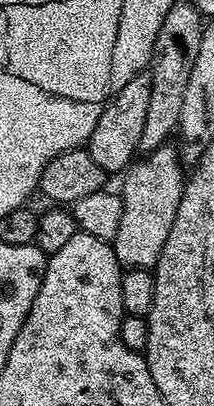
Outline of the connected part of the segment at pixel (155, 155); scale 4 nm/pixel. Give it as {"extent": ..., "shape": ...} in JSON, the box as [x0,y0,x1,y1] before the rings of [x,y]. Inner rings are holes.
{"extent":[110,146,186,269],"shape":[[[175,146],[159,147],[147,152],[143,158],[133,162],[123,172],[124,184],[118,187],[122,201],[122,222],[110,242],[112,252],[124,269],[155,268],[158,257],[162,257],[162,249],[166,249],[166,237],[170,237],[174,216],[178,214],[178,201],[182,201],[186,182],[186,167],[181,152]]]}

